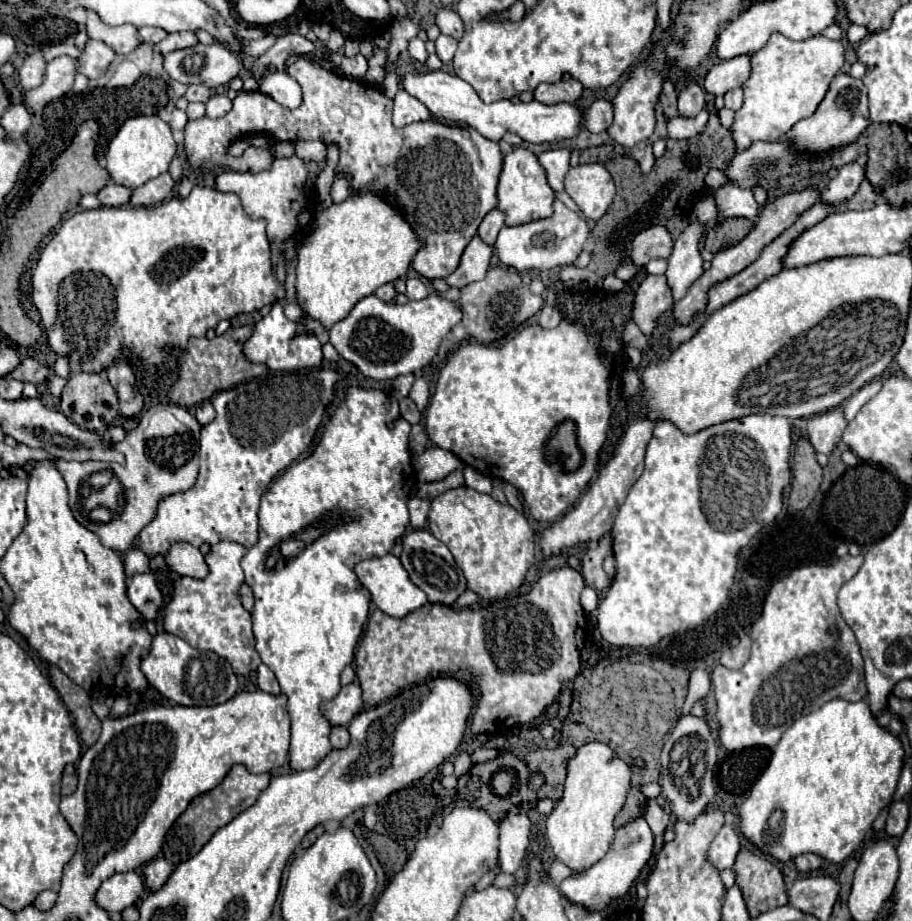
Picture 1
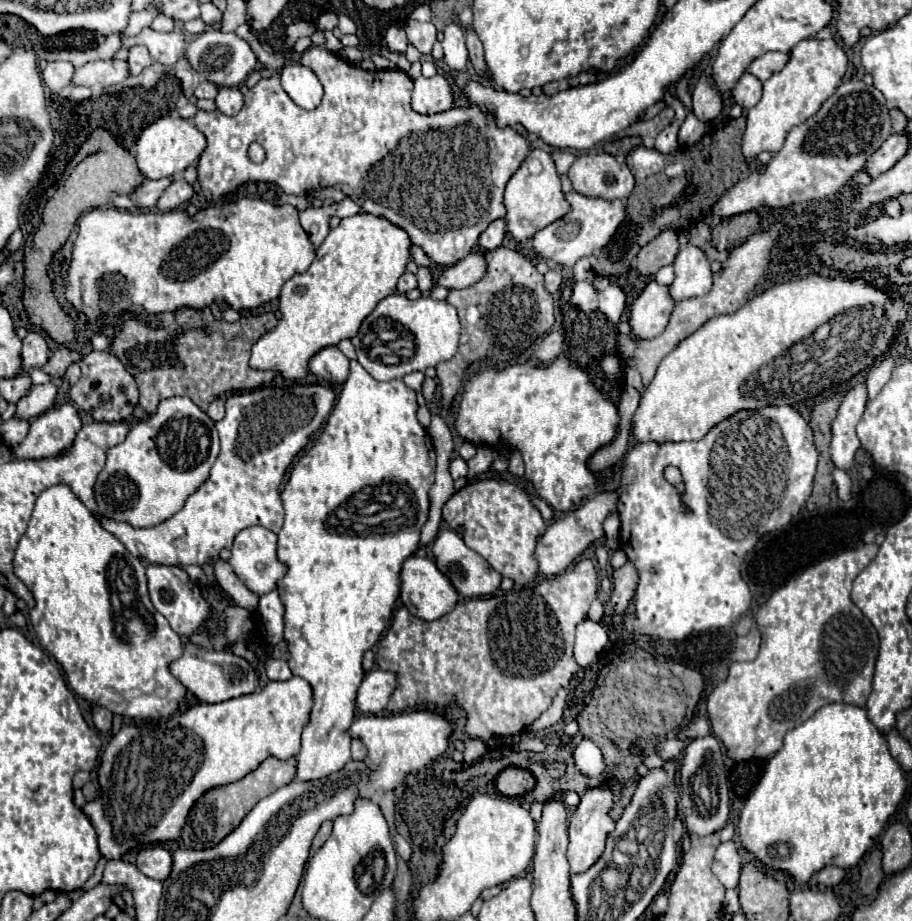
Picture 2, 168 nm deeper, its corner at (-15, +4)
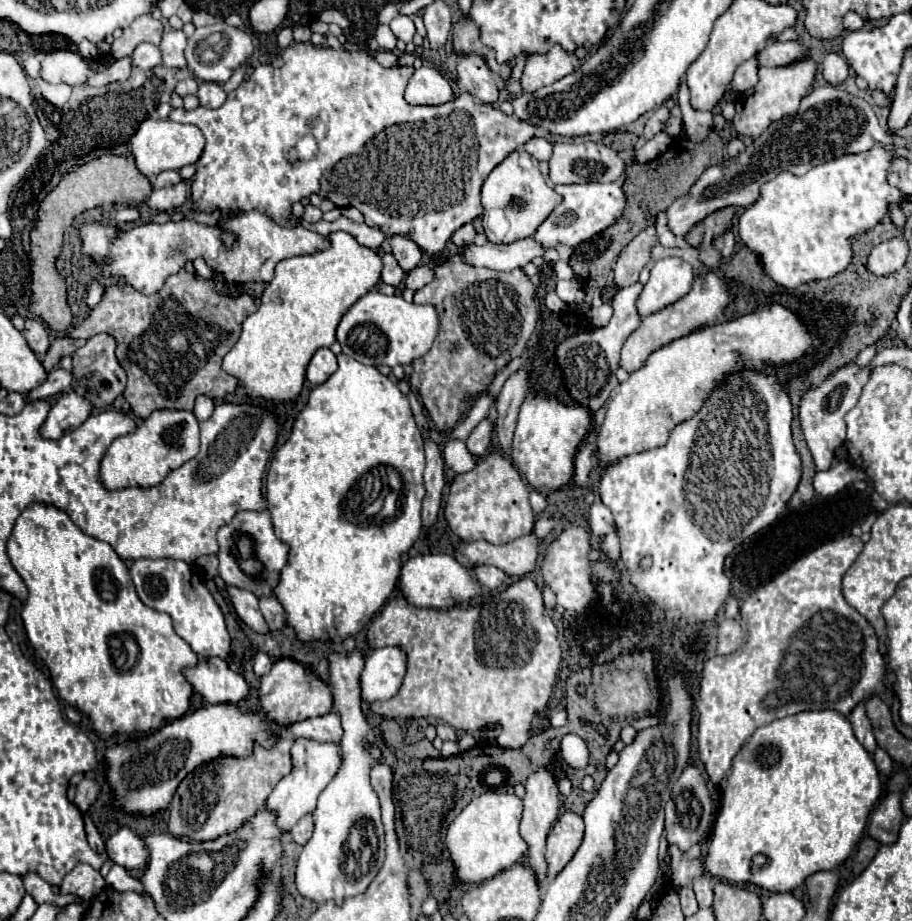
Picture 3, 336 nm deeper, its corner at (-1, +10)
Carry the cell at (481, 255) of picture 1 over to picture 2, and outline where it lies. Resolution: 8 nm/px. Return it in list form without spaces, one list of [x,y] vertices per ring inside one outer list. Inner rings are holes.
[[[476,250],[468,254],[464,260],[460,260],[454,266],[448,266],[442,270],[438,276],[438,284],[452,290],[452,288],[468,288],[476,284],[486,272],[486,262],[484,262],[484,252]]]

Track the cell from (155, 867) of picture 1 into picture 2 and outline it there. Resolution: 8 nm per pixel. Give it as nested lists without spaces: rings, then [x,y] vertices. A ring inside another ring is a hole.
[[[160,844],[146,846],[136,854],[136,868],[154,880],[166,880],[172,870],[172,854]]]

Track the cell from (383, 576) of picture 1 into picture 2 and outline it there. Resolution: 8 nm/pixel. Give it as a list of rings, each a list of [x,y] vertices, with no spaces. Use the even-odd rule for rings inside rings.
[[[410,556],[402,566],[400,578],[402,578],[402,594],[400,594],[400,598],[402,598],[404,606],[414,616],[418,616],[422,620],[438,620],[440,616],[448,614],[456,606],[456,602],[460,600],[460,594],[456,592],[456,588],[448,580],[448,576],[444,576],[430,558]]]

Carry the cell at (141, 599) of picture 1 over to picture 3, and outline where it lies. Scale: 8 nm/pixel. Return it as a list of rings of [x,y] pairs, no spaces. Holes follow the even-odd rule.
[[[142,558],[134,560],[134,564],[130,566],[130,576],[140,600],[152,610],[170,614],[174,620],[176,634],[192,648],[192,652],[198,658],[210,658],[210,656],[226,658],[230,654],[230,636],[226,630],[224,614],[190,564],[172,558],[160,558],[160,560]]]

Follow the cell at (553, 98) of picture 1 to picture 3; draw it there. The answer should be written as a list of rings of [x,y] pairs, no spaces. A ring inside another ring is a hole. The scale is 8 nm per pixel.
[[[552,46],[546,54],[534,54],[526,58],[526,66],[520,78],[524,92],[536,92],[578,68],[578,58],[566,54],[560,46]]]

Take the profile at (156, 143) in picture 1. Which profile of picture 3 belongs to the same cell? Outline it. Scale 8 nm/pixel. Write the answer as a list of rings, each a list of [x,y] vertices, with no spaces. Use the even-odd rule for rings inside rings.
[[[148,118],[148,120],[144,120],[140,124],[140,128],[134,132],[134,136],[128,140],[128,144],[132,148],[136,168],[146,178],[152,178],[162,170],[178,170],[178,168],[182,168],[186,164],[194,164],[202,154],[204,136],[192,124],[178,124],[178,122],[172,122],[172,120]]]

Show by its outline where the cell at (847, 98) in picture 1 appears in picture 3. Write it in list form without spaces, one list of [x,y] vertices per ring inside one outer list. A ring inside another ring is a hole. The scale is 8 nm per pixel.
[[[830,84],[814,88],[802,98],[796,114],[788,114],[778,122],[772,122],[762,132],[762,136],[756,138],[742,154],[726,160],[724,164],[710,166],[686,196],[676,198],[666,210],[670,230],[676,236],[686,236],[696,222],[704,220],[708,214],[720,208],[746,208],[754,204],[760,196],[760,186],[774,180],[780,172],[804,176],[818,164],[830,162],[844,154],[866,152],[878,142],[888,144],[890,138],[886,130],[880,128],[878,118],[866,100]]]

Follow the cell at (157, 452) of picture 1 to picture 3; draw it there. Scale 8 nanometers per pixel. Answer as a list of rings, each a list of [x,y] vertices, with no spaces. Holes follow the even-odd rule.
[[[162,408],[144,418],[134,432],[118,436],[100,460],[100,482],[106,490],[152,488],[158,486],[172,470],[192,460],[200,450],[200,432],[196,416],[188,410]]]

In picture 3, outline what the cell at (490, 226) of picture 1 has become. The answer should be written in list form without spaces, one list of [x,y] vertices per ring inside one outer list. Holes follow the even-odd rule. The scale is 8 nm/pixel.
[[[468,222],[468,224],[464,224],[460,230],[454,232],[452,242],[454,242],[458,248],[462,248],[462,246],[466,246],[466,244],[472,244],[474,238],[476,238],[476,228],[474,228],[472,222]]]

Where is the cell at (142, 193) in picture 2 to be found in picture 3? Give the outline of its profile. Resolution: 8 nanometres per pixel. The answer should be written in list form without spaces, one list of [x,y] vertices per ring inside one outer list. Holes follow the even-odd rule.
[[[166,170],[166,172],[160,172],[150,184],[152,184],[152,188],[156,190],[156,188],[164,188],[164,186],[172,186],[172,184],[176,184],[178,180],[182,180],[180,176],[178,176],[178,172],[172,172],[172,170]]]

